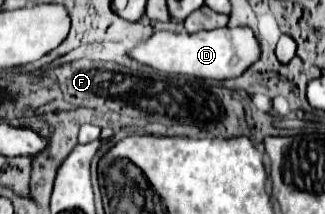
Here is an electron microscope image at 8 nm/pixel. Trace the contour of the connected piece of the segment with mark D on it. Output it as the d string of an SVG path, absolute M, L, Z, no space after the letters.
M217 28L211 32L155 32L147 42L139 44L131 56L151 66L159 72L167 74L189 74L203 80L229 80L241 76L251 64L255 64L261 56L261 46L251 28Z

